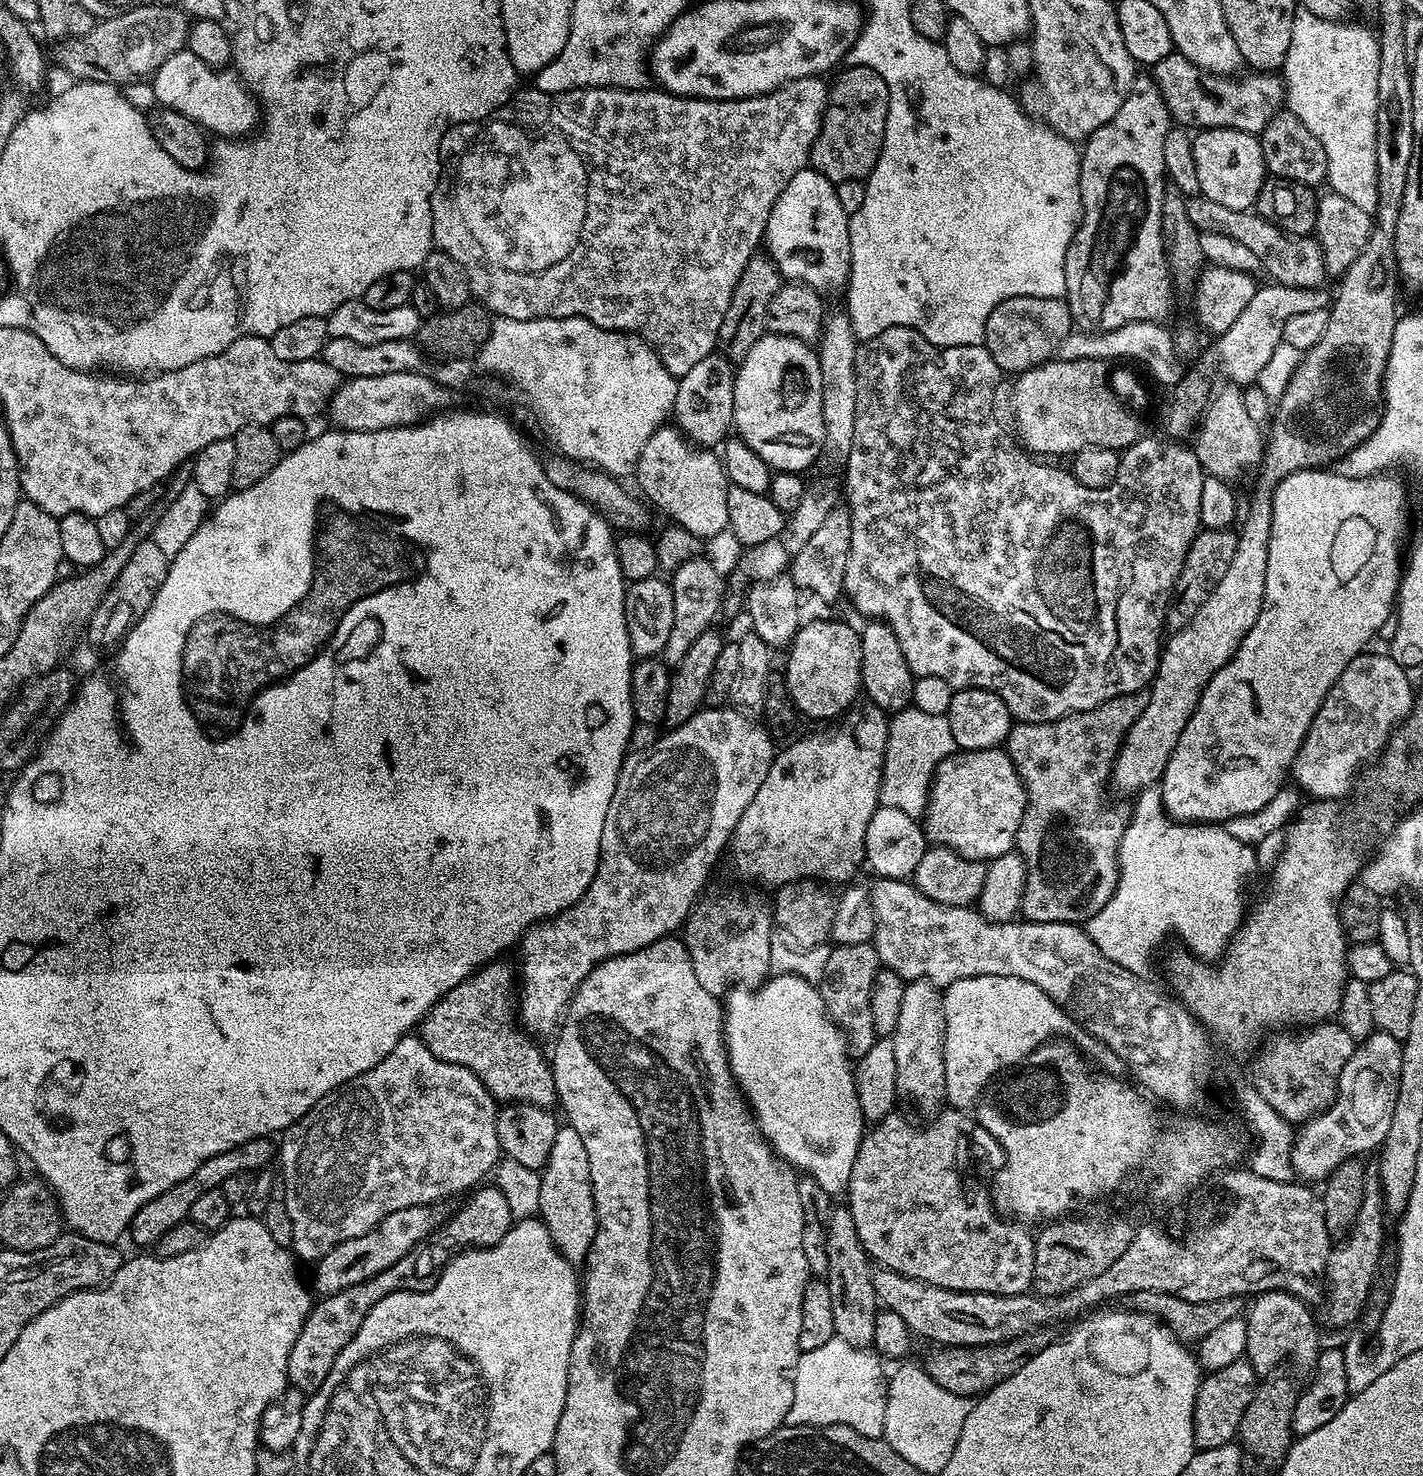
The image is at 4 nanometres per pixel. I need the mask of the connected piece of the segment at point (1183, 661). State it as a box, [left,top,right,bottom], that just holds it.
[1110,221,1398,794]

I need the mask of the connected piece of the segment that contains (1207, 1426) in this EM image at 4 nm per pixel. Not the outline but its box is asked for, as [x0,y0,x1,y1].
[1192,1358,1258,1449]

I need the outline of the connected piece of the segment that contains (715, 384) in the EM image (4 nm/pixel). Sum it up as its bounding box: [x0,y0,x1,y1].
[671,350,735,446]

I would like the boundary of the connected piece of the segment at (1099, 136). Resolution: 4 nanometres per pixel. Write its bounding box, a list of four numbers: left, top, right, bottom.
[1064,74,1174,332]

